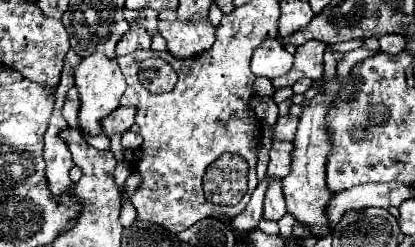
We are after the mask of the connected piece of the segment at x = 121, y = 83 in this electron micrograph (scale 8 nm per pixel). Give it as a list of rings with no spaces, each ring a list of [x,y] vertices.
[[[92,54],[84,58],[80,66],[74,70],[74,78],[76,78],[76,88],[80,92],[80,112],[78,112],[80,130],[86,136],[98,136],[102,134],[102,126],[100,126],[102,118],[112,114],[120,106],[120,96],[126,90],[126,80],[118,68],[116,58],[108,60],[104,58],[104,54]]]

